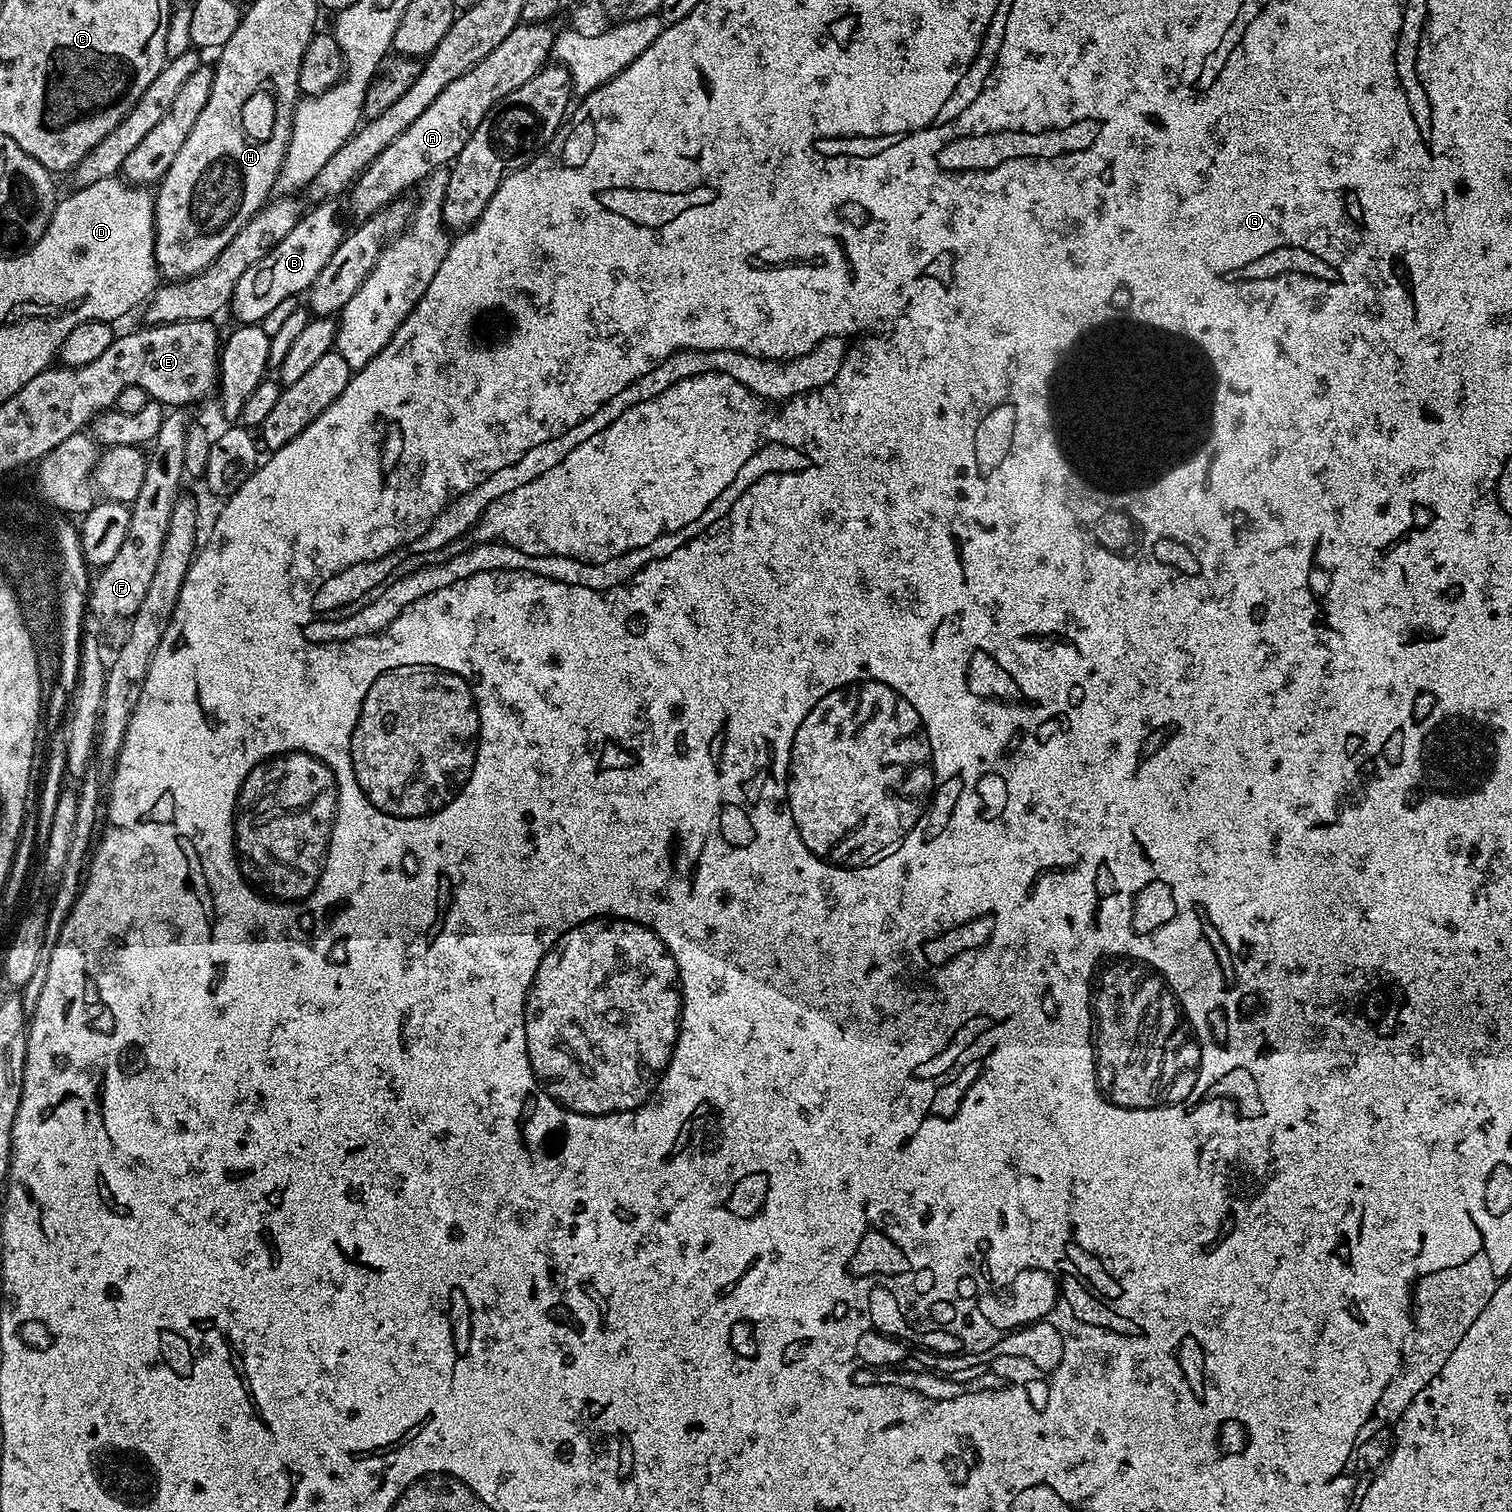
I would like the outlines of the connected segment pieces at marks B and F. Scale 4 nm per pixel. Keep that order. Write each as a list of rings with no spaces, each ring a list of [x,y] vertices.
[[[329,198],[312,206],[309,212],[307,209],[294,230],[286,234],[286,238],[275,244],[261,260],[254,262],[254,266],[250,266],[242,278],[238,278],[230,312],[237,316],[235,319],[239,323],[259,324],[266,314],[270,314],[270,310],[274,310],[274,306],[278,306],[278,302],[286,302],[286,298],[299,297],[308,292],[346,235],[346,228],[340,221],[340,208],[336,204],[339,203]]]
[[[171,409],[163,420],[156,439],[153,440],[149,454],[146,475],[138,498],[130,505],[131,520],[126,541],[118,550],[113,561],[102,568],[93,579],[89,590],[88,608],[102,620],[116,618],[129,619],[141,606],[146,593],[157,572],[158,559],[161,558],[162,546],[168,537],[169,522],[173,508],[180,499],[182,478],[185,479],[185,432],[190,423],[187,409]]]

